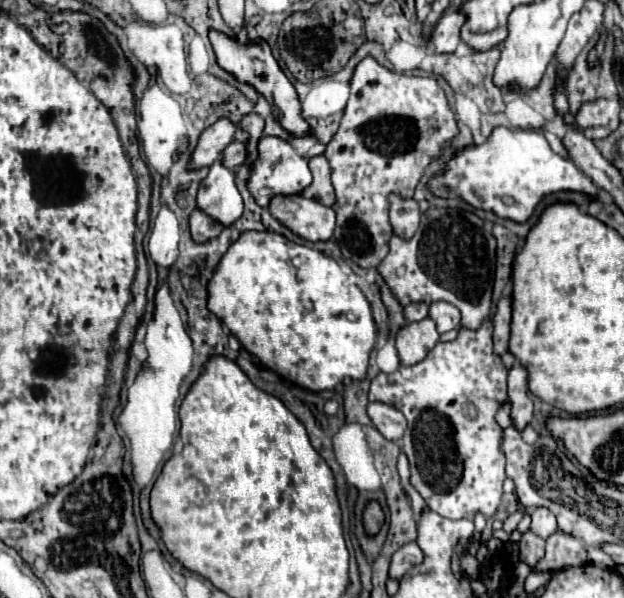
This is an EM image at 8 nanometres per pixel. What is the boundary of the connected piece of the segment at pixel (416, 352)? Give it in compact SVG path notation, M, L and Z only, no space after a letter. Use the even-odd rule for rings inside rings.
M426 317L416 323L404 325L396 333L396 351L400 357L400 365L414 365L422 361L428 351L438 343L440 335L436 331L436 323Z

